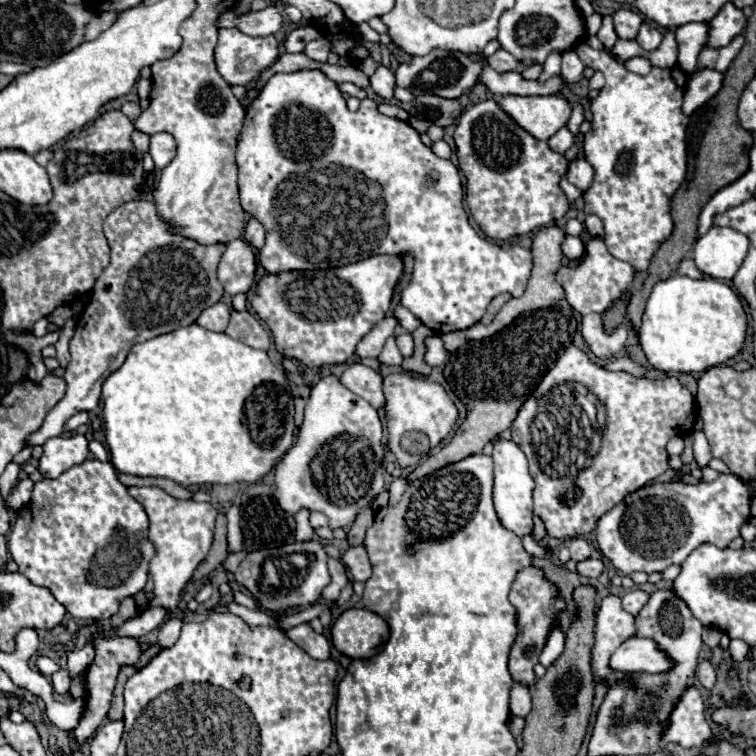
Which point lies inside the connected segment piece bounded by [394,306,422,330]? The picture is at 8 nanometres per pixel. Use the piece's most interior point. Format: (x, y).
(407, 321)

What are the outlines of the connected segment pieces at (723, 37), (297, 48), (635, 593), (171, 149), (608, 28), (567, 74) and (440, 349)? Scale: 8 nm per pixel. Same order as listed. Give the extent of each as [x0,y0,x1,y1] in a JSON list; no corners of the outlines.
[[708,4,746,48],[286,26,320,52],[622,588,650,616],[150,132,176,168],[598,16,616,48],[560,50,584,84],[424,334,446,366]]

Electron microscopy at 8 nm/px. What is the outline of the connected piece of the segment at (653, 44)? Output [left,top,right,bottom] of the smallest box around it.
[636,24,662,50]

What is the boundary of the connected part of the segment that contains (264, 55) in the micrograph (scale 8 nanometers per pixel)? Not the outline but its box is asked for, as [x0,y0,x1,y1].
[216,28,280,86]

